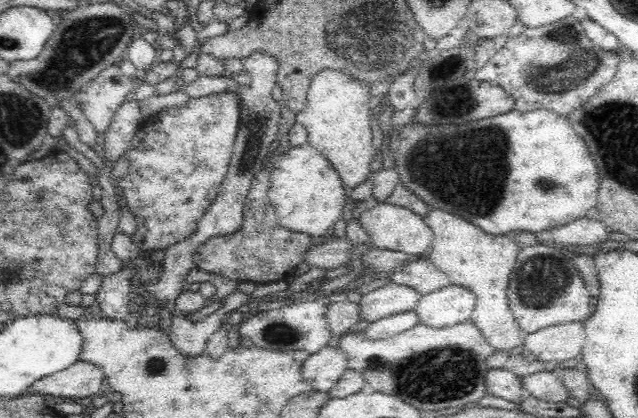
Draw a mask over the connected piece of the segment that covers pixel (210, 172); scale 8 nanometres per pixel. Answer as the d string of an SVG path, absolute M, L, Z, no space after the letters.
M220 92L220 94L190 98L186 104L179 107L164 107L139 128L124 154L129 162L130 172L126 178L113 181L113 184L124 190L126 205L137 222L136 231L130 234L130 239L141 250L164 250L183 241L194 232L204 211L220 192L233 153L239 112L237 94Z

